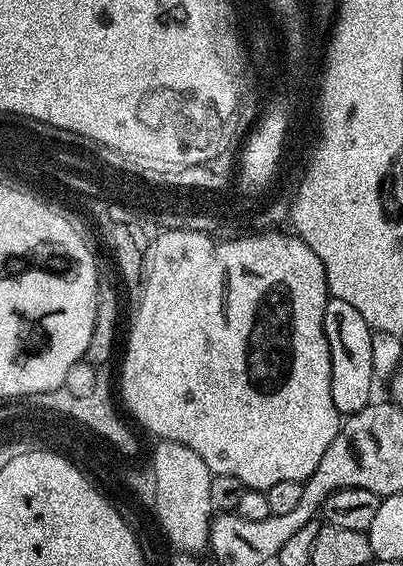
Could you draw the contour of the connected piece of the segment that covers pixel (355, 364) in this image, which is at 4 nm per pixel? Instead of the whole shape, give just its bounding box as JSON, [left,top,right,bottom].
[324,297,376,415]

